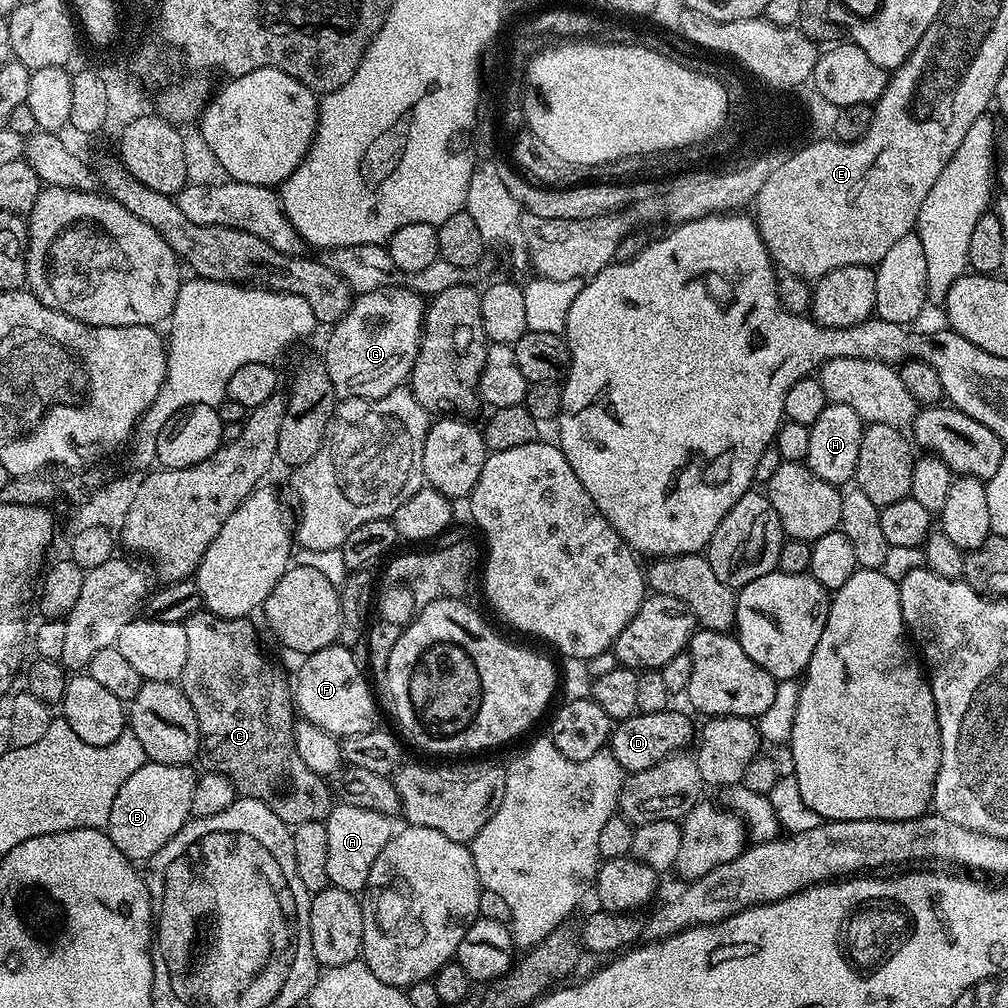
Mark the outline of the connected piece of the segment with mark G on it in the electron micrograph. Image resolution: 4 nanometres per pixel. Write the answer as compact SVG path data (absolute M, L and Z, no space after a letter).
M407 286L376 289L357 295L348 312L331 325L322 363L337 397L353 396L380 399L403 385L412 375L412 367L424 336L426 300Z

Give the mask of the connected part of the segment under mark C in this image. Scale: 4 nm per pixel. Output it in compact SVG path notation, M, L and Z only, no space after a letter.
M201 610L190 614L188 619L183 623L186 630L186 666L182 666L182 674L178 683L180 689L186 694L190 706L194 706L194 714L198 718L198 730L200 731L199 763L204 763L203 767L207 771L217 772L226 778L230 778L230 782L235 786L237 793L241 797L257 800L266 806L270 806L270 810L274 810L274 814L278 814L278 818L282 818L282 822L286 825L295 826L302 822L325 821L330 813L332 813L334 807L334 793L329 781L325 777L319 776L317 772L310 770L310 766L306 766L306 762L302 762L302 758L294 746L294 742L292 741L294 708L290 703L289 681L287 684L278 673L272 672L272 664L264 657L264 652L260 649L260 640L256 637L256 628L251 624L252 622L248 618L222 618L221 616L215 616L215 614L207 610Z

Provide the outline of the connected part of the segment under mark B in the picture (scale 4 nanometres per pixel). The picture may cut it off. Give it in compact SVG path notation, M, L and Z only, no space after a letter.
M145 762L141 768L134 770L134 774L130 774L130 778L126 778L126 782L122 782L122 790L118 790L114 806L110 806L106 831L110 842L114 842L114 846L118 846L128 860L151 860L188 823L192 816L194 786L198 779L197 773L192 773L192 770L186 764Z

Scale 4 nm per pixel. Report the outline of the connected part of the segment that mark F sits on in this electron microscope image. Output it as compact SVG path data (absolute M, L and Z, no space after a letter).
M337 642L329 648L307 653L303 660L296 684L294 680L294 704L303 719L337 738L377 731L376 700L368 685L369 677L365 669L358 666L353 649Z

